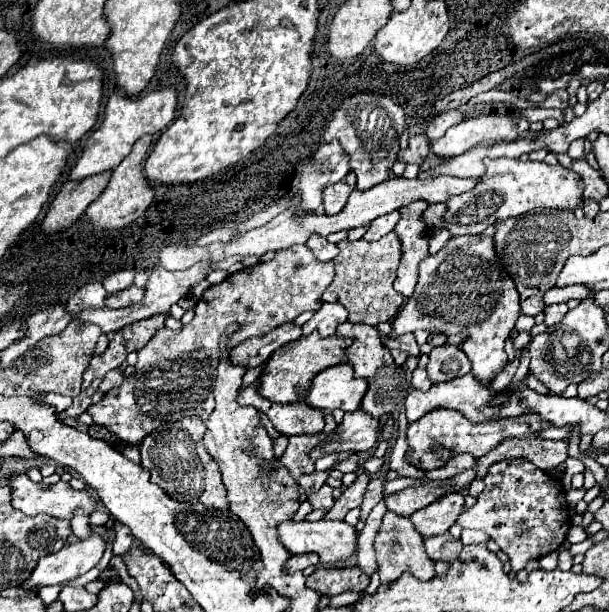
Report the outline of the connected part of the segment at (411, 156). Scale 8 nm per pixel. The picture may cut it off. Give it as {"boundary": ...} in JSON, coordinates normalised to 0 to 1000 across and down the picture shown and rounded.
{"boundary":[[[685,217],[672,227],[672,243],[662,247],[652,260],[665,263],[665,266],[681,266],[691,270],[695,260],[701,260],[701,253],[708,250],[708,234],[701,227],[701,217]]]}

